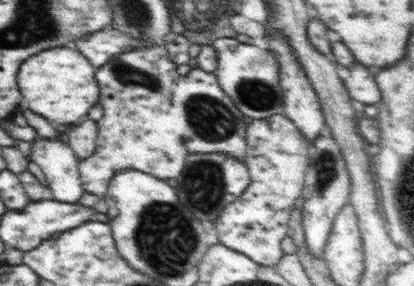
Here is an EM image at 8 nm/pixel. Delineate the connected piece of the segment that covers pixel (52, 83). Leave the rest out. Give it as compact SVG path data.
M69 46L53 47L25 59L17 73L17 85L25 99L25 109L61 125L76 124L86 119L89 109L99 101L95 69L81 52Z

